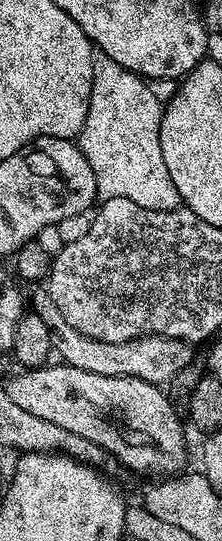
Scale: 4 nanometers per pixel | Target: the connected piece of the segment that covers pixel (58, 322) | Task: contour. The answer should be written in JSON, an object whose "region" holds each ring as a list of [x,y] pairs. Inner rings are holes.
{"region":[[[34,284],[30,290],[30,308],[49,328],[52,350],[57,357],[59,355],[62,358],[60,360],[66,366],[85,369],[86,372],[98,373],[101,376],[131,376],[156,385],[163,385],[166,384],[165,381],[185,370],[195,355],[196,348],[192,344],[183,339],[166,338],[163,335],[143,335],[141,338],[130,339],[129,342],[105,342],[85,337],[79,330],[68,324],[44,284]]]}

